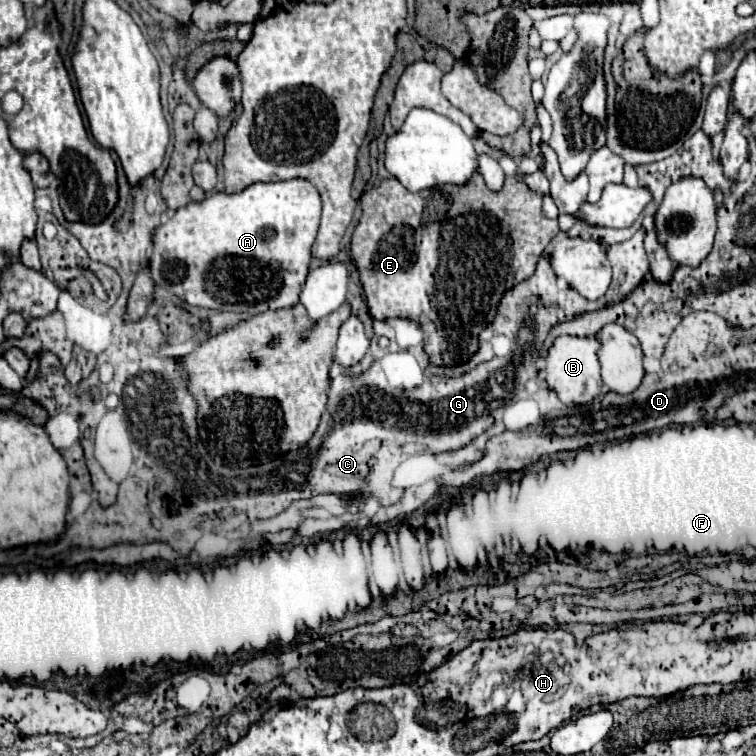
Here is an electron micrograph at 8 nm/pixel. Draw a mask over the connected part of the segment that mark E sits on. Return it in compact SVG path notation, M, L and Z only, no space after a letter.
M476 174L468 186L438 186L436 190L408 192L396 178L382 180L364 192L362 218L352 236L352 258L366 296L368 314L374 320L408 318L424 332L424 352L434 366L458 366L478 352L480 332L486 330L504 292L528 280L550 240L560 232L556 220L542 216L542 196L516 178L506 178L500 192L486 188Z

